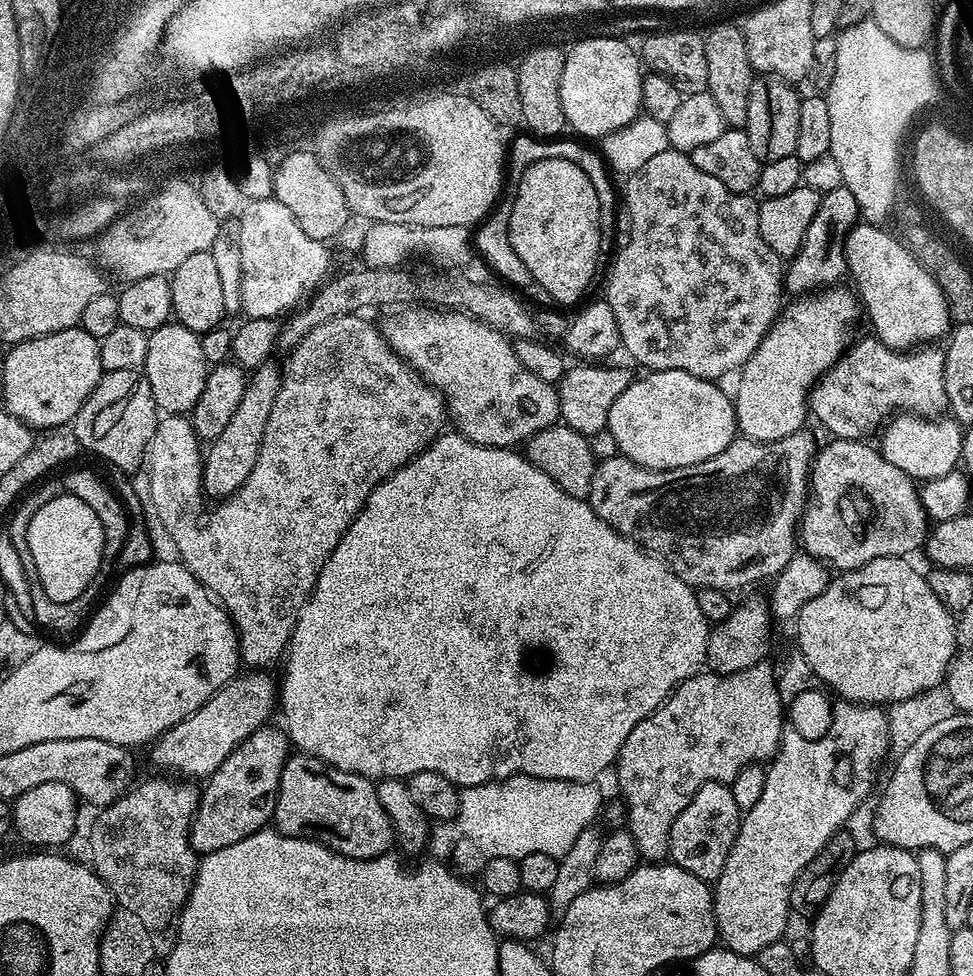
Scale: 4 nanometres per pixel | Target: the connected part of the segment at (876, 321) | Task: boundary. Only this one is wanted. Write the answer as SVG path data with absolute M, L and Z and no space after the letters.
M857 222L844 240L847 275L856 279L854 291L866 309L866 316L872 319L875 339L897 350L912 350L939 341L936 339L950 328L948 299L931 272L912 257L912 251L886 231L883 227Z

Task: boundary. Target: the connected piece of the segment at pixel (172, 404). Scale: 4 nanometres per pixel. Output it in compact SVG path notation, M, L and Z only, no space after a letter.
M169 322L156 328L148 337L148 353L142 369L144 379L150 382L150 390L156 399L157 409L164 414L188 414L198 402L202 390L208 381L210 366L206 358L202 358L202 342L197 333L178 322Z

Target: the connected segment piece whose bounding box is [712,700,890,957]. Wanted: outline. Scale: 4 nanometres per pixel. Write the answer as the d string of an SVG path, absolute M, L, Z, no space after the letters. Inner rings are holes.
M833 703L833 722L829 732L817 741L808 741L793 730L780 737L780 748L767 765L766 790L749 812L743 813L734 846L726 858L722 874L714 881L712 905L716 915L718 940L730 952L755 957L763 948L781 939L788 928L790 894L797 878L826 842L845 827L856 807L872 792L876 767L890 751L889 713L874 704ZM840 760L852 760L852 780L840 769Z

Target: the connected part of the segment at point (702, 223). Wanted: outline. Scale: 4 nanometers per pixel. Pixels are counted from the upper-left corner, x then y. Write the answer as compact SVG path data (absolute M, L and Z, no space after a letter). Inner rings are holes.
M667 150L655 154L649 162L668 166L666 188L670 196L666 196L662 208L656 210L656 206L646 206L646 212L640 214L640 176L634 178L634 182L623 181L622 188L630 188L630 192L622 192L622 208L625 213L634 212L634 244L627 239L621 243L620 253L612 260L608 285L602 296L617 319L620 348L628 351L629 358L637 360L644 370L686 370L686 374L716 382L727 372L743 369L744 363L752 357L754 350L758 350L762 338L775 324L782 311L780 299L786 296L786 264L781 256L770 250L770 246L766 246L766 238L762 238L762 230L758 230L760 206L755 199L751 200L751 195L732 192L722 186L718 178L698 170L687 152ZM660 236L674 236L674 240L658 242Z

